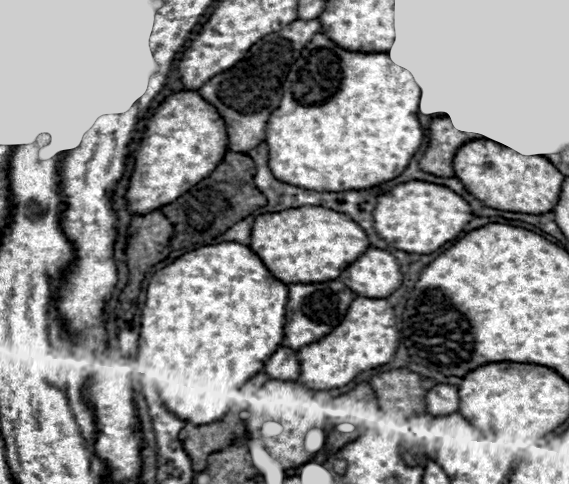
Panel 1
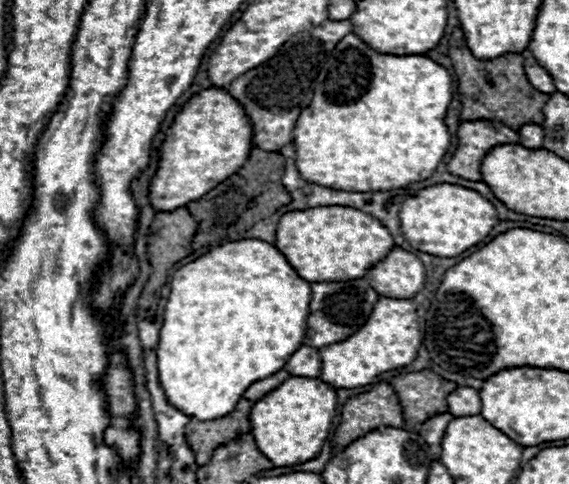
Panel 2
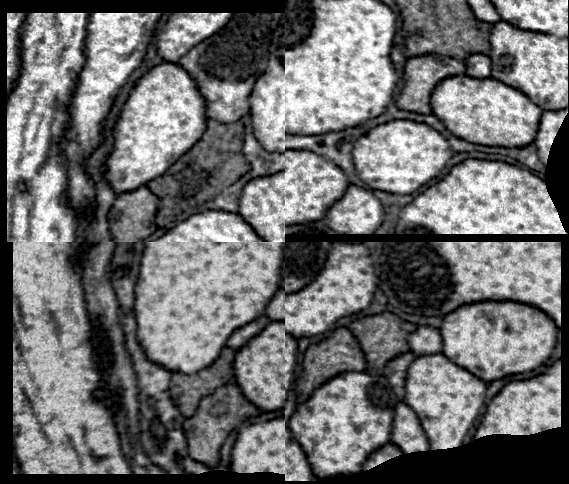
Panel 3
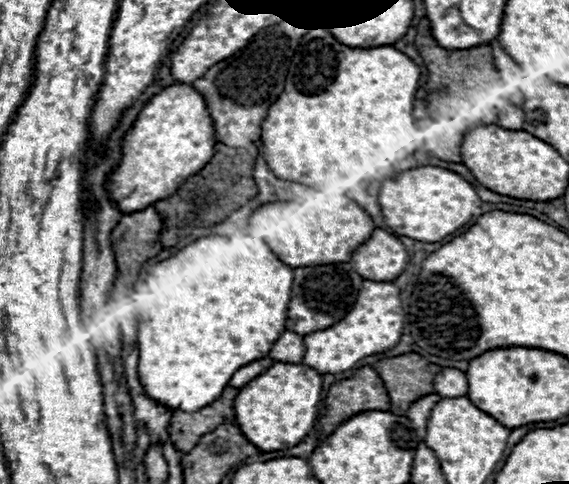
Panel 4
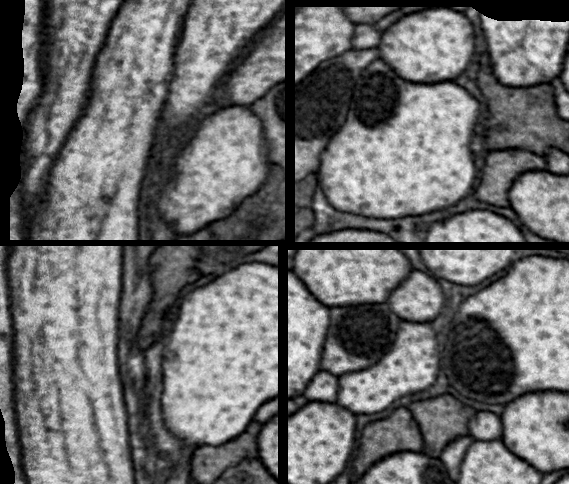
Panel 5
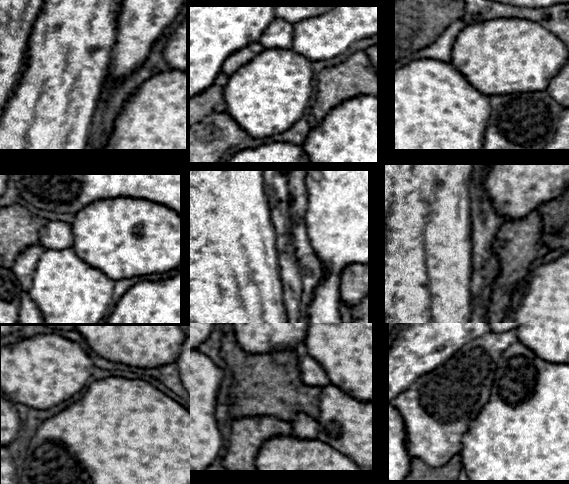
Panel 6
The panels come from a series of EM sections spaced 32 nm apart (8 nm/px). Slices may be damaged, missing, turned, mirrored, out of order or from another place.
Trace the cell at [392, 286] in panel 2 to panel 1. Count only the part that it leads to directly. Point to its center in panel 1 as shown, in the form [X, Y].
[378, 275]

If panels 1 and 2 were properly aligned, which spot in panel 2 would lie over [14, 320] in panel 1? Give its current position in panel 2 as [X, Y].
[39, 310]

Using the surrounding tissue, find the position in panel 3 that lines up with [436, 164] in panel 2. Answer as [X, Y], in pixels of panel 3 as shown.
[387, 101]

